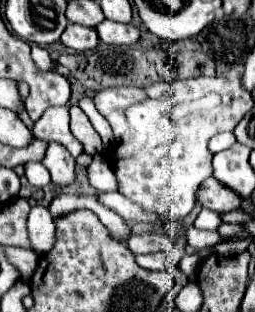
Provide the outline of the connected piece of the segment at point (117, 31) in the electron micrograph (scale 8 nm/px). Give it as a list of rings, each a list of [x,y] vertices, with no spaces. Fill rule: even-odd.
[[[105,19],[103,23],[97,25],[97,33],[99,33],[99,39],[109,45],[131,45],[139,39],[139,29],[135,25],[131,25],[131,23],[121,25],[121,23],[115,23],[109,19]]]

